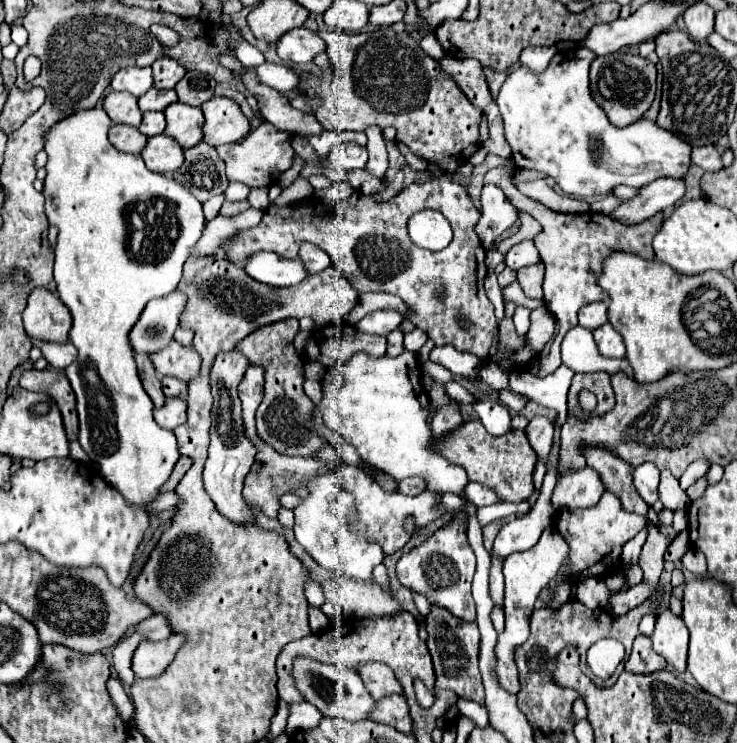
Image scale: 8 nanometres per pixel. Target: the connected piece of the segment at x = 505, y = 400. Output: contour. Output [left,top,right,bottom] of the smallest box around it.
[498,390,528,412]

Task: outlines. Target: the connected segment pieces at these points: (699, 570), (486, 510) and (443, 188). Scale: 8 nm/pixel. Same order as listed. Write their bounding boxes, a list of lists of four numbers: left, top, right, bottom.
[[680,548,706,576],[477,500,532,526],[220,174,498,360]]

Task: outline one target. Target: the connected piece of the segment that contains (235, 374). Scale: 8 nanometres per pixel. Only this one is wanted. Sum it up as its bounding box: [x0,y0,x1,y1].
[204,356,258,524]

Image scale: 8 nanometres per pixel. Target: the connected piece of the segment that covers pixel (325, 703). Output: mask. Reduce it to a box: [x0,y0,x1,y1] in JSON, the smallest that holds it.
[292,656,374,722]

